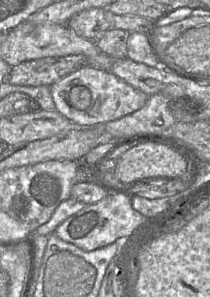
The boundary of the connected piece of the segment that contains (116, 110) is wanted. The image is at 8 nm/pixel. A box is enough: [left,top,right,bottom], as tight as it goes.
[50,66,149,127]

